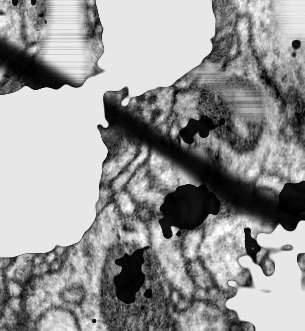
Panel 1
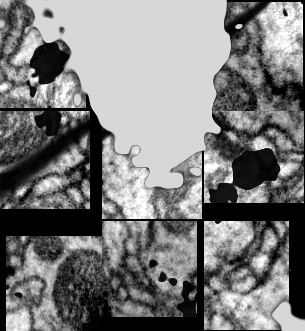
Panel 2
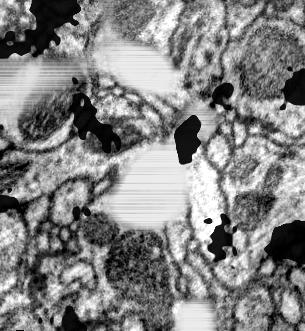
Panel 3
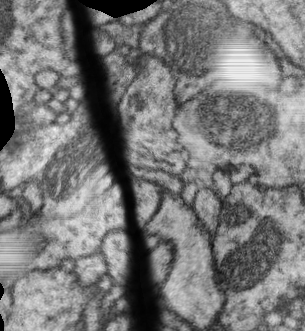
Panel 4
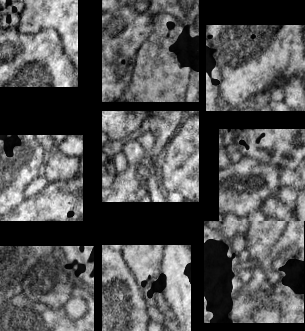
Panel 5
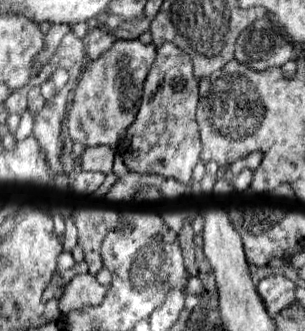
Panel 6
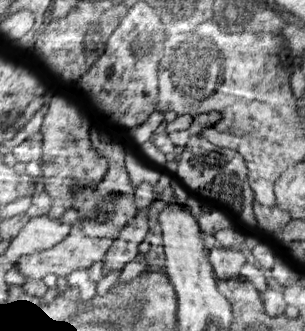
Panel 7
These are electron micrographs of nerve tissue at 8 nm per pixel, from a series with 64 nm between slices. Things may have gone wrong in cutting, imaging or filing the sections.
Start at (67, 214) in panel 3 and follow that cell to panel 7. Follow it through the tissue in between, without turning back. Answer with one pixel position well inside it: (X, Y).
(69, 159)

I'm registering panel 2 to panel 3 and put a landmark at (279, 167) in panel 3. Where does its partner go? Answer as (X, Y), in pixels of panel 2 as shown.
(225, 170)

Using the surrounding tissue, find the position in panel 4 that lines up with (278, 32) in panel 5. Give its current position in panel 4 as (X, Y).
(291, 250)

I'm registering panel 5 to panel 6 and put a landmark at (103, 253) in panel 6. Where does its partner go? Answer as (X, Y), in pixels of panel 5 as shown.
(281, 253)

